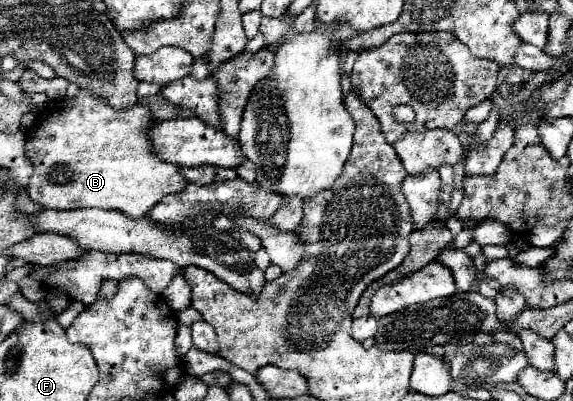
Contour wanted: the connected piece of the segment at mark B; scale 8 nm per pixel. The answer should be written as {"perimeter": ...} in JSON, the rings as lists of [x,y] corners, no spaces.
{"perimeter":[[[79,89],[73,99],[49,101],[35,123],[27,129],[27,157],[33,163],[33,179],[29,181],[29,197],[47,209],[79,209],[79,207],[99,207],[99,209],[121,209],[131,217],[141,217],[149,213],[163,197],[179,193],[189,181],[181,175],[181,165],[165,163],[155,151],[149,139],[151,123],[155,115],[147,105],[133,105],[125,111],[109,107],[105,99],[91,95],[91,91]]]}

